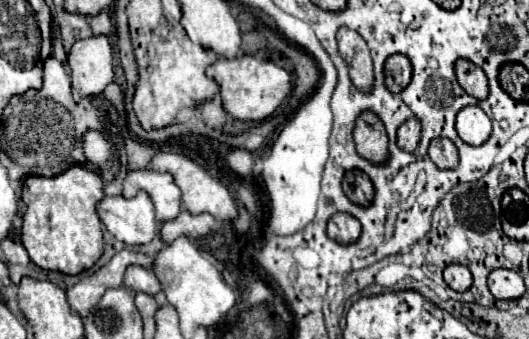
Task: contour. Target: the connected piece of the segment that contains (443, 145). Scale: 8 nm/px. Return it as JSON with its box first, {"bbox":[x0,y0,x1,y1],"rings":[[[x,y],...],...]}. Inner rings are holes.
{"bbox":[428,138,458,168],"rings":[[[434,138],[428,146],[428,156],[438,168],[456,168],[458,164],[458,150],[452,140],[448,138]]]}

